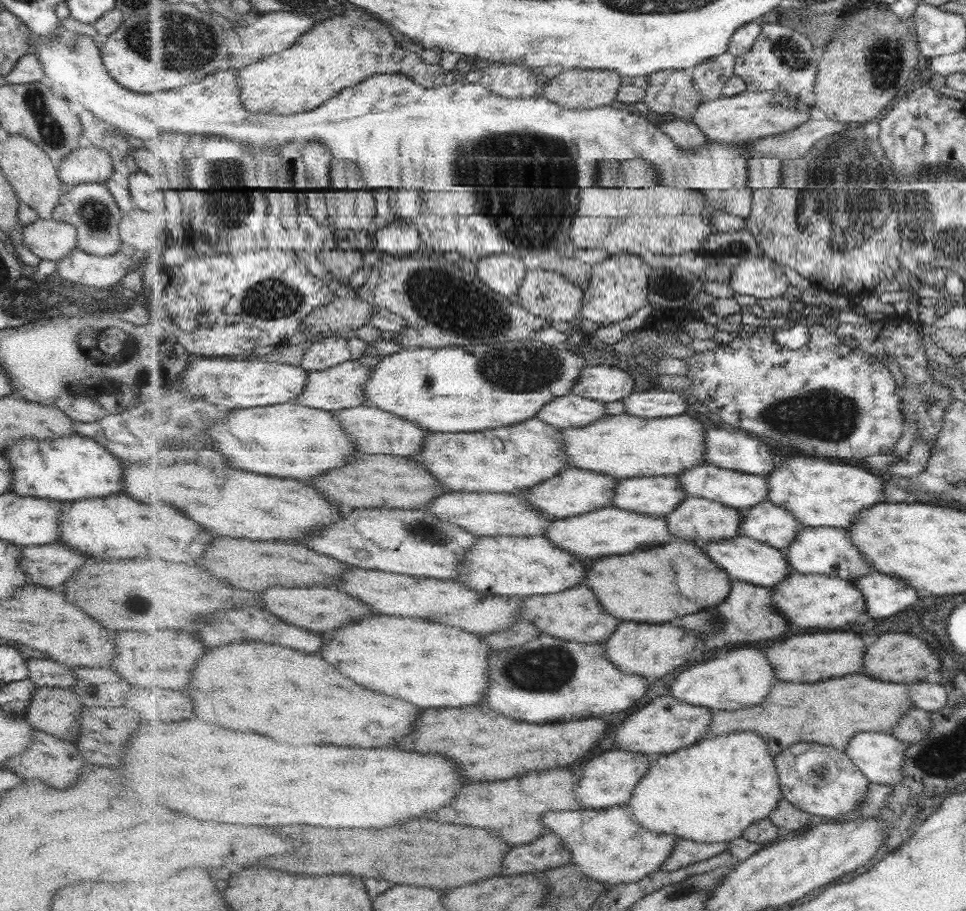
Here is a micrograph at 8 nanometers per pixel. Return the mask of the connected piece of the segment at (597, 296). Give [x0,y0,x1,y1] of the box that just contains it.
[580,254,649,326]

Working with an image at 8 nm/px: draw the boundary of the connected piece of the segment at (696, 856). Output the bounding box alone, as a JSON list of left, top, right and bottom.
[661,840,729,872]

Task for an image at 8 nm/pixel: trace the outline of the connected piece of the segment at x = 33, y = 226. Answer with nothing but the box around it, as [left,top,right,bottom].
[22,219,76,262]

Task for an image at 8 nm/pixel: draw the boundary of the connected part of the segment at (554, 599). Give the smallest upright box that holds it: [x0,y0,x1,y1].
[523,583,621,644]

